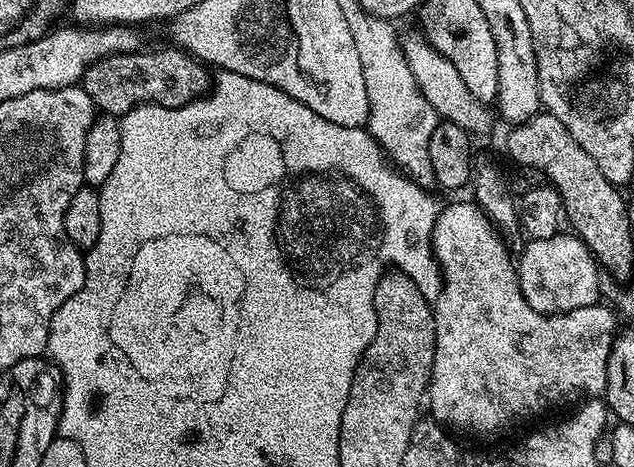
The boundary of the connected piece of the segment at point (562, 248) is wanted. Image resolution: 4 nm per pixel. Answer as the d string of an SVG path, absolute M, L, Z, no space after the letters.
M559 232L550 238L530 240L517 261L518 280L525 300L546 315L570 312L597 303L600 296L600 266L584 241L575 233Z

